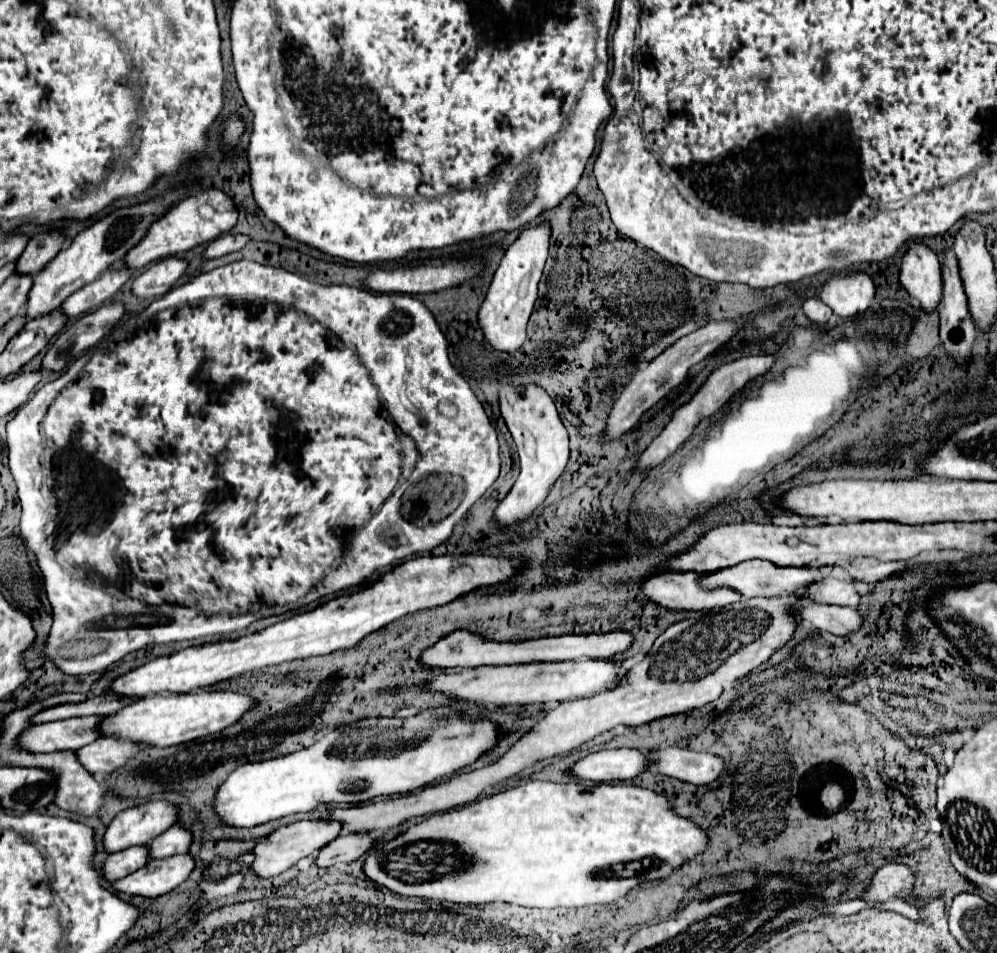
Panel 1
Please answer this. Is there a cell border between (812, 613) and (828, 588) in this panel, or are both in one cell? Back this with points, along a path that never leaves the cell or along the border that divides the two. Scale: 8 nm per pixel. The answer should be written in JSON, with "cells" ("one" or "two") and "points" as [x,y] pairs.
{"cells":"two","points":[[803,602],[808,601],[815,602],[818,604],[840,605],[845,607],[858,608]]}

